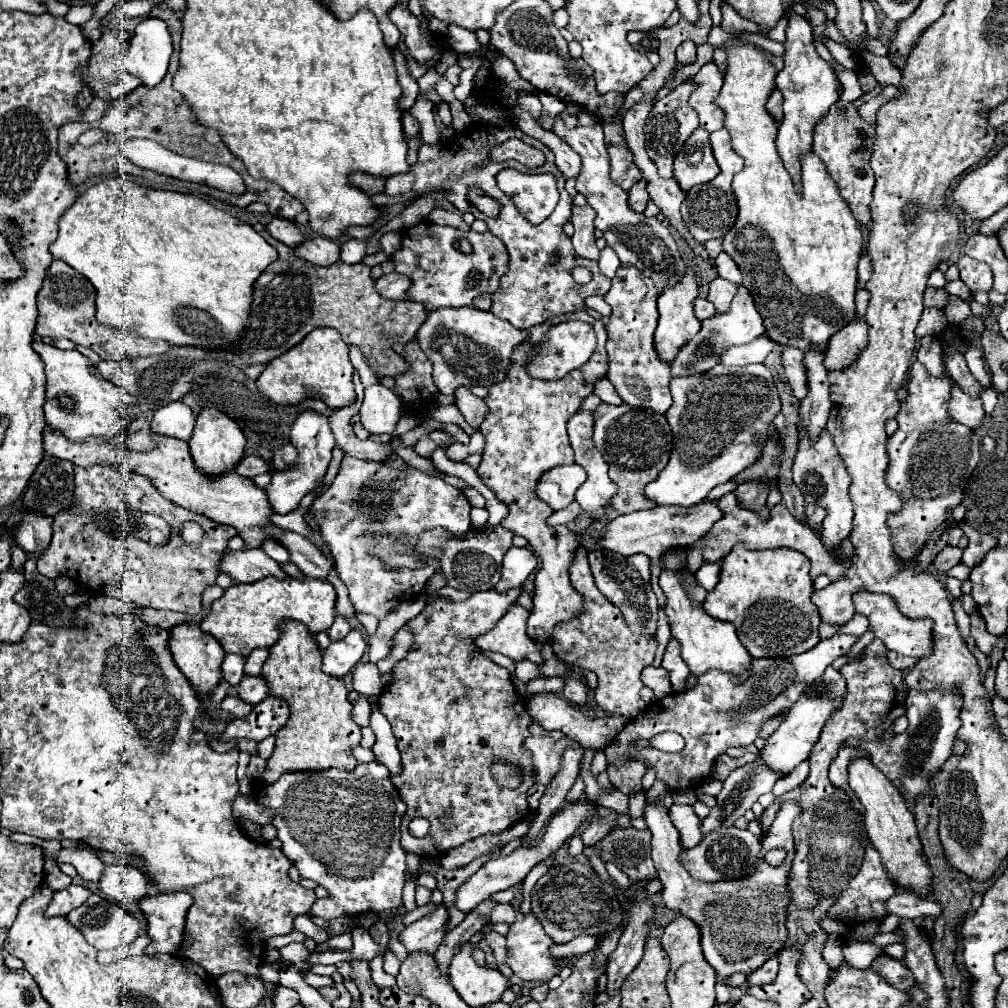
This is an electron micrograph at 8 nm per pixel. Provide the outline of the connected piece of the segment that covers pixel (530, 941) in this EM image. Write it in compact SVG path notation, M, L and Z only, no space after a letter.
M518 885L514 891L514 899L512 899L512 905L516 905L516 921L510 925L510 931L506 935L506 949L508 949L506 965L512 969L512 973L516 977L520 977L526 983L548 983L566 965L566 959L550 955L550 947L554 945L554 941L544 933L544 927L540 925L540 921L536 919L534 913L524 915L520 911L522 899L524 899L522 885Z

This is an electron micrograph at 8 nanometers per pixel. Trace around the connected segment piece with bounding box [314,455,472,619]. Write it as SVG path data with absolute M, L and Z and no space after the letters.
M344 455L340 473L336 475L330 489L314 499L314 511L316 511L316 523L320 525L322 539L330 545L332 557L334 557L334 569L338 571L338 577L348 587L350 601L354 603L356 613L368 613L376 619L384 619L400 601L420 595L424 591L426 581L436 573L436 561L428 561L426 567L410 571L386 571L384 565L380 565L378 555L386 553L412 553L412 543L416 543L416 537L434 527L446 527L454 537L462 537L470 529L470 509L472 505L462 495L458 487L448 485L440 477L430 477L414 467L408 467L404 473L390 469L386 463L372 463L362 461L352 455Z

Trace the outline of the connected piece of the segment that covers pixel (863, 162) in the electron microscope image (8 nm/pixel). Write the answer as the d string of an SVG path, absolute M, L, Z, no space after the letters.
M836 101L828 115L818 123L814 131L812 151L824 161L830 177L836 181L840 195L850 205L852 215L858 223L866 225L870 221L870 201L874 189L874 173L870 169L870 155L874 147L874 125L868 125L858 113L854 103Z

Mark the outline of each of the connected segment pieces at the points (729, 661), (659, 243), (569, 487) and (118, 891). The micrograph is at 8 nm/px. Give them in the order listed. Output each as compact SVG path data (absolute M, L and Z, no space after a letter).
M662 567L662 575L660 575L660 587L668 599L668 607L666 607L668 623L672 629L672 637L680 643L684 663L690 667L690 671L696 677L700 677L702 673L706 673L710 669L720 669L724 673L732 673L738 681L744 681L744 677L750 675L752 657L746 653L744 645L740 643L732 623L724 623L724 621L710 617L708 613L704 613L704 609L700 605L694 605L686 597L686 591L682 587L682 579L686 575L688 575L688 571L678 573L678 571L668 571L664 567Z
M556 117L554 133L566 141L580 157L582 157L582 171L576 181L576 191L582 193L588 199L588 205L598 213L594 225L596 229L604 231L604 239L608 247L612 247L620 259L622 267L634 265L640 269L646 277L652 277L658 293L664 291L664 285L680 281L686 273L686 263L682 261L678 253L678 245L674 237L670 235L668 227L664 227L656 217L646 217L630 209L628 205L628 193L620 189L608 175L608 153L604 147L604 131L600 123L592 127L574 127L568 129L560 117Z
M562 465L546 471L538 481L538 497L546 501L554 511L566 509L574 501L576 489L586 481L586 473L580 465Z
M130 865L106 867L98 881L98 887L106 897L112 897L124 905L132 901L140 901L142 897L148 895L148 881L144 873Z

